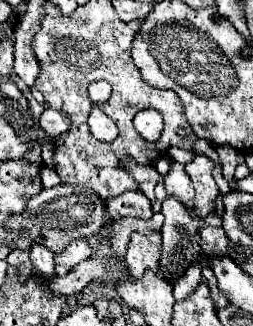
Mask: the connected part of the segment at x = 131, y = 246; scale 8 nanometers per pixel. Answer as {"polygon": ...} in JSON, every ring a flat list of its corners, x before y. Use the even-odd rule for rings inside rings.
{"polygon":[[153,230,149,234,131,234,131,242,127,244,127,268,129,274,141,278,145,270,159,270,159,256,161,256,161,232]]}

